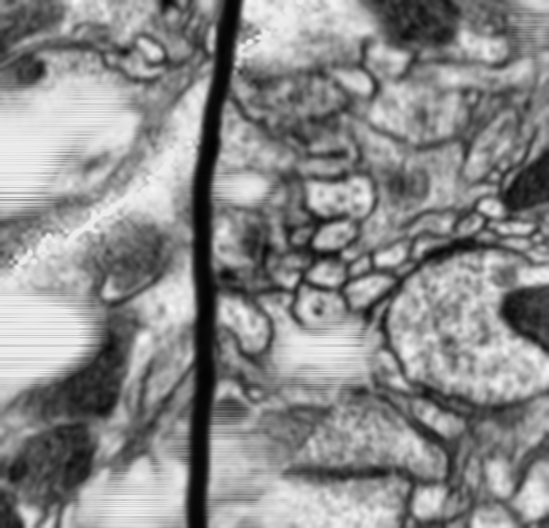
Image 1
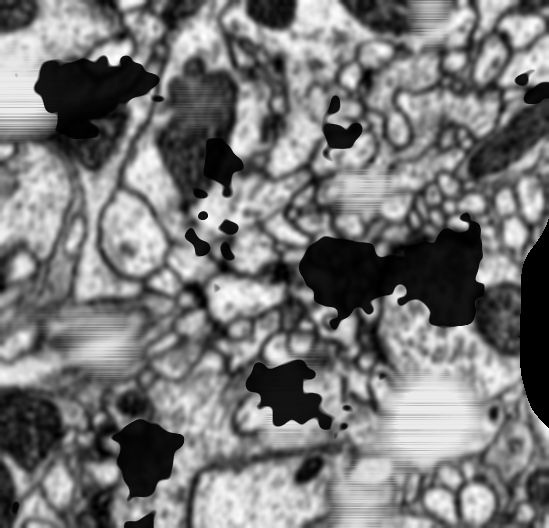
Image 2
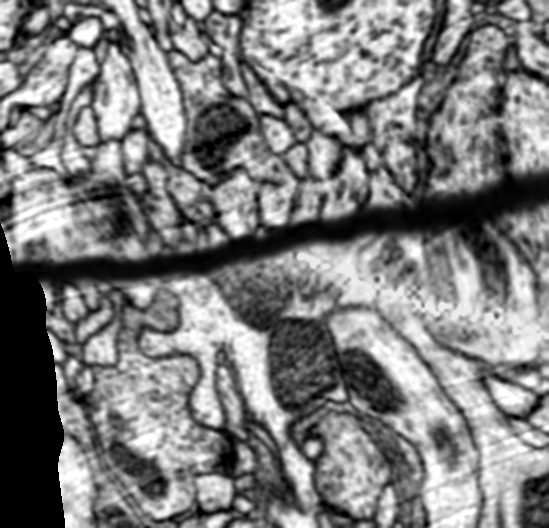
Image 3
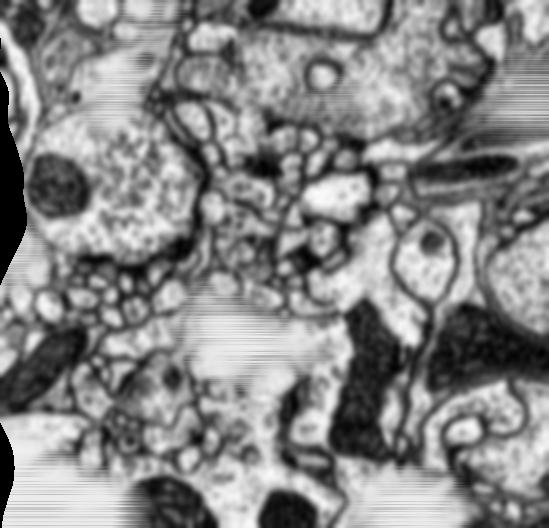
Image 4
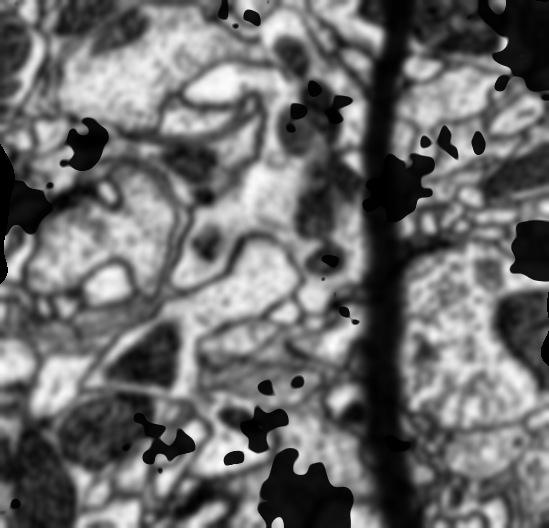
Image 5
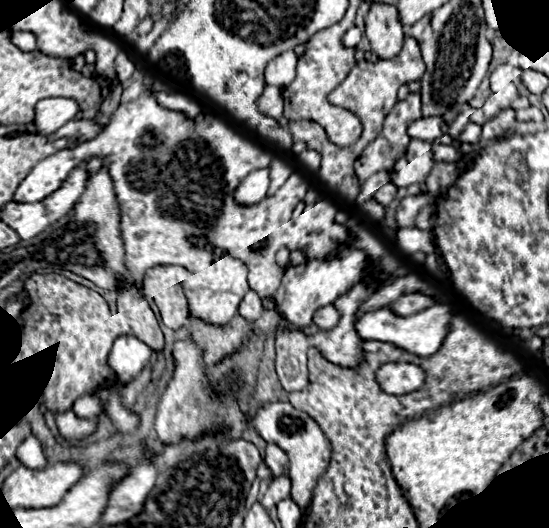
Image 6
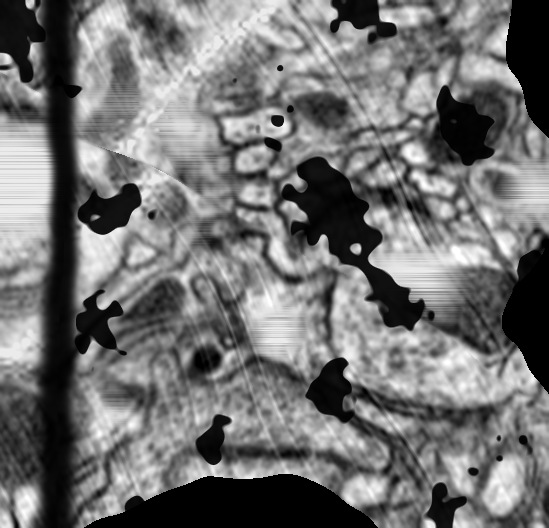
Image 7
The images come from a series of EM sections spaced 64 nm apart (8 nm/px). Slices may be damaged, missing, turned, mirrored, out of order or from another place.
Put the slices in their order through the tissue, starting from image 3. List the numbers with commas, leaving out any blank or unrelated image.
3, 7, 1, 5, 6, 2, 4

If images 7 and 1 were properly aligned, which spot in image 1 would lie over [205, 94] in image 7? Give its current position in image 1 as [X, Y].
[286, 152]

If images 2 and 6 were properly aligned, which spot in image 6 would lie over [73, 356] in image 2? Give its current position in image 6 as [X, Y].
[224, 404]

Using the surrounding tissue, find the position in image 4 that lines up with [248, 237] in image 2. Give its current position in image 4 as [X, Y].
[326, 302]

